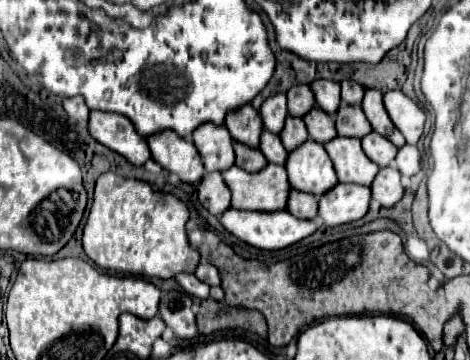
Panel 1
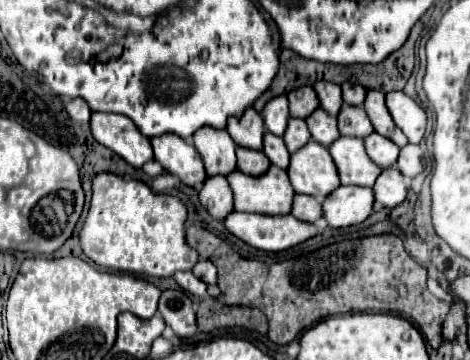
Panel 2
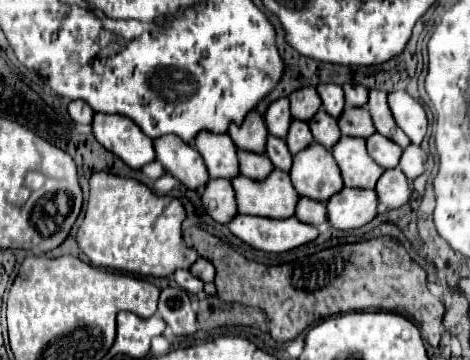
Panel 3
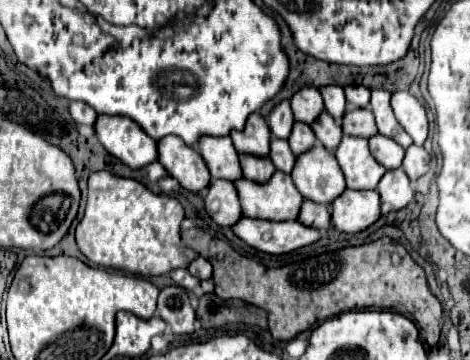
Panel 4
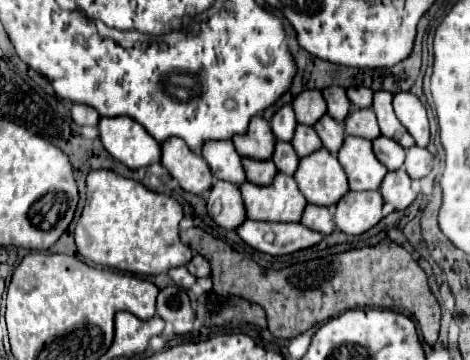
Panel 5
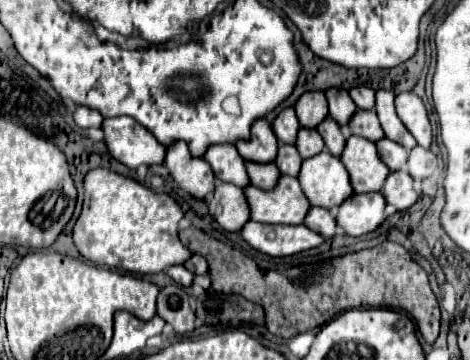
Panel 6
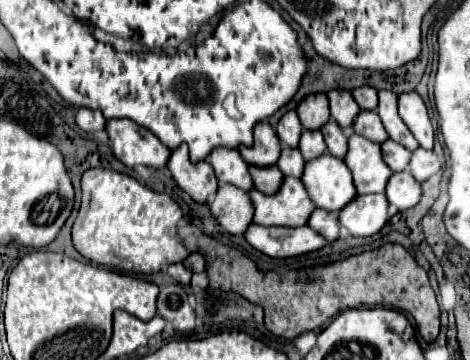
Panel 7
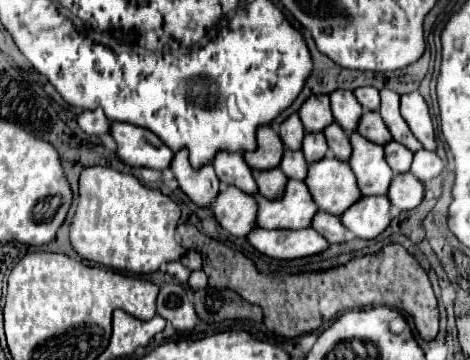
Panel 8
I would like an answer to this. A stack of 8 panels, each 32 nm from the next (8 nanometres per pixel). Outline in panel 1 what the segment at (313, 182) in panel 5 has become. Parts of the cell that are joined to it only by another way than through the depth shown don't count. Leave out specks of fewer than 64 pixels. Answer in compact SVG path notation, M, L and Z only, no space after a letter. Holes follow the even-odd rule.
M306 140L288 156L288 178L292 188L314 196L324 196L338 184L334 164L322 144Z

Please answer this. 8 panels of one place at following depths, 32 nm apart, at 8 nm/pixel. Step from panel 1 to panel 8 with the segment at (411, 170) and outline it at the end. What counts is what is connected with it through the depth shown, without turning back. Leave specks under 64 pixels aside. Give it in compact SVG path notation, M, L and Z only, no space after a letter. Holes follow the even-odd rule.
M420 150L414 154L414 162L410 172L420 180L420 182L428 182L436 176L440 176L444 172L444 162L440 160L440 156L436 152L428 152L428 150Z

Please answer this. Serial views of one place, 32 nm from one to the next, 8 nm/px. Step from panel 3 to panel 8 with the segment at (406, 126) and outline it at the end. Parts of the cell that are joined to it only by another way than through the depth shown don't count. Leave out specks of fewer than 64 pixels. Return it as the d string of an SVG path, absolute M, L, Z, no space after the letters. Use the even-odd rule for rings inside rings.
M410 92L402 96L402 104L400 104L402 116L406 120L406 124L410 126L412 134L424 144L426 150L436 152L436 138L434 138L434 126L432 126L432 118L430 118L430 110L426 100L422 98L420 92Z

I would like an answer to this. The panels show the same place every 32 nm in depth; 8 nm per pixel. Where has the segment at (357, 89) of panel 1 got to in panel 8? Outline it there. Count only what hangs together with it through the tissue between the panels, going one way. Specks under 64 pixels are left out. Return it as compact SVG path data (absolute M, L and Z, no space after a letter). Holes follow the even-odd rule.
M364 86L364 88L358 88L358 90L354 90L354 94L356 94L356 98L360 100L360 104L362 104L362 108L368 112L368 110L378 110L380 108L380 92L376 90L376 88L372 88L372 86Z

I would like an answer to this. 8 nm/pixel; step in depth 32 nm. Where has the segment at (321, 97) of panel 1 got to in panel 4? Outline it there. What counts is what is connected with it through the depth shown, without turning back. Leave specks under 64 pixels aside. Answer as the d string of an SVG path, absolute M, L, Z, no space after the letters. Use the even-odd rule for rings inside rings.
M322 86L320 88L322 96L324 96L324 104L326 104L326 112L334 118L334 120L342 120L344 112L346 112L346 96L344 96L344 88L340 86Z

